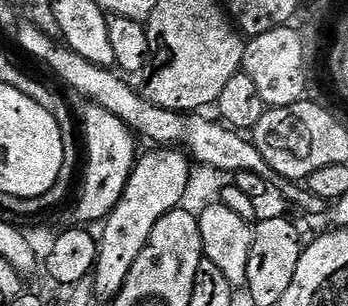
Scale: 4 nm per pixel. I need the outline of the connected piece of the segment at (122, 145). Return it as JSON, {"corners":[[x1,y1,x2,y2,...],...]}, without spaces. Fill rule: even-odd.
{"corners":[[89,105,85,111,85,127,83,123,83,173,85,180,81,183,81,196,77,199,77,208,73,211,72,222,77,225,100,224,109,218,109,214,119,205,123,193,127,189,127,181,131,177,133,167,139,158,137,151,138,136,126,123,119,121,115,113,105,107]]}

